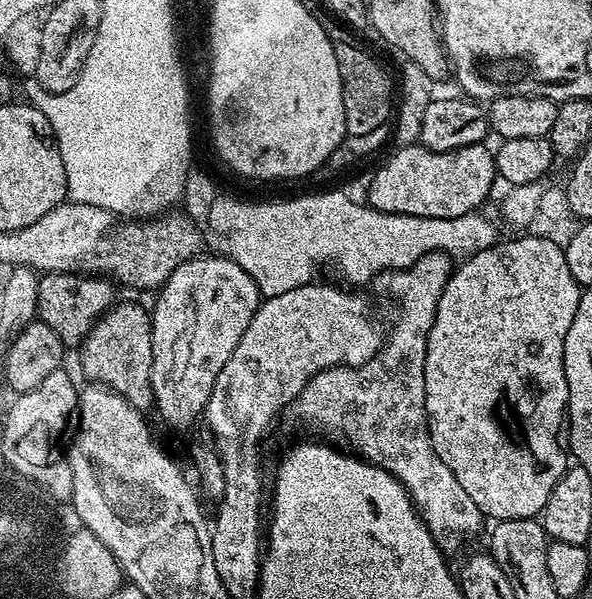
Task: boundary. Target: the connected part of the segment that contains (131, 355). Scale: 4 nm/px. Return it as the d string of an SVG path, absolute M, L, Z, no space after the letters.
M113 303L97 320L88 336L79 345L80 364L89 381L112 388L135 408L147 409L152 399L152 318L140 304Z

